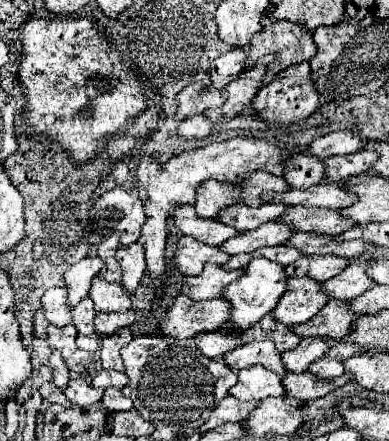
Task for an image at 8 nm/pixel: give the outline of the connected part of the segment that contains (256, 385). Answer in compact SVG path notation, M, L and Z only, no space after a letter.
M262 366L244 368L238 374L238 384L230 388L230 394L244 402L252 402L252 400L258 402L268 396L284 396L284 386L274 372Z

